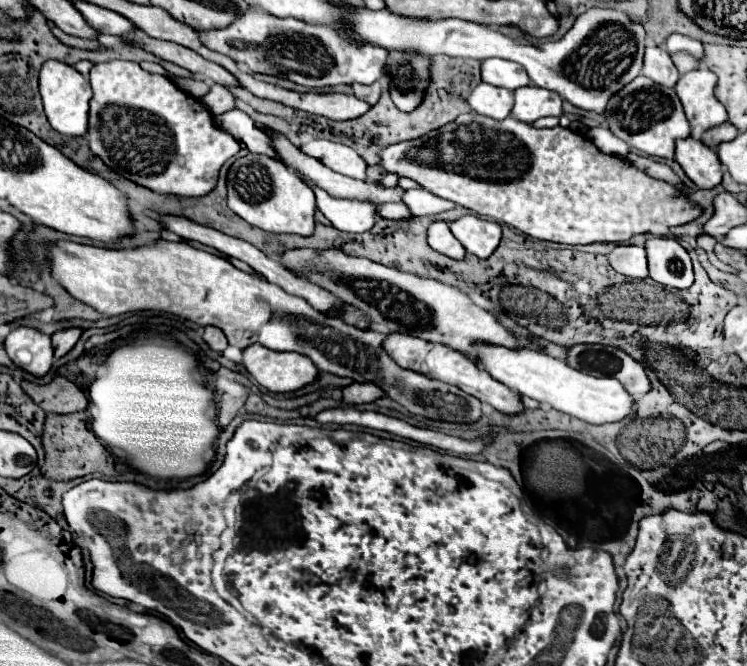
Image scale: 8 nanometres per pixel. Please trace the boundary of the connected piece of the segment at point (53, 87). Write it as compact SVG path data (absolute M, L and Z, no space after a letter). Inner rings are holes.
M46 60L40 68L40 94L44 102L44 112L54 130L66 136L84 136L88 128L88 102L92 98L90 82L74 66L60 60Z

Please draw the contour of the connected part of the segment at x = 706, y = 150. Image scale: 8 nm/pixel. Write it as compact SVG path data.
M692 136L676 140L674 160L684 168L686 176L700 188L714 188L722 180L722 162L710 146Z

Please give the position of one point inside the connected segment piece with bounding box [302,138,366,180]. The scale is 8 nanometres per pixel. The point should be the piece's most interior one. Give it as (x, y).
(340, 158)

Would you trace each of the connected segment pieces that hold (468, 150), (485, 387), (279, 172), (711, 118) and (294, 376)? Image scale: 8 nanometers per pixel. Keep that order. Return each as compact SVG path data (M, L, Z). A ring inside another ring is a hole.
M460 114L454 122L432 130L422 138L388 146L380 156L380 164L388 172L408 176L444 200L494 218L496 222L508 224L538 240L560 244L626 242L634 234L650 232L650 222L676 226L700 216L700 206L690 202L686 194L644 174L626 158L600 152L584 134L576 134L562 126L534 128L512 116L494 120L480 114Z
M390 332L386 334L384 342L382 342L384 352L400 366L406 370L414 370L418 374L424 374L430 380L440 380L452 386L458 386L460 390L476 396L480 402L486 402L490 406L494 406L500 412L506 414L518 414L524 410L524 406L520 404L520 396L518 392L502 386L500 382L496 382L494 378L490 378L490 374L486 374L484 370L480 370L470 358L466 358L462 352L444 346L444 344L434 344L434 342L424 342L422 338L414 338L410 334L400 334L400 332Z
M252 154L234 160L228 170L228 206L248 224L266 232L310 236L314 232L316 200L312 188L288 166L266 154Z
M706 68L690 70L676 82L676 94L692 130L708 130L728 120L726 108L714 98L714 86L716 76Z
M258 342L242 350L242 364L270 392L294 392L318 376L318 368L304 354L276 352Z

